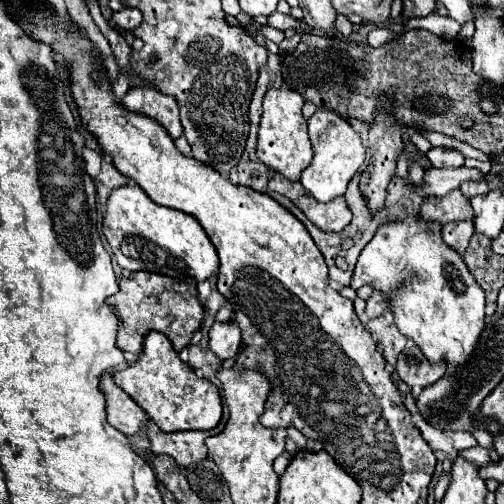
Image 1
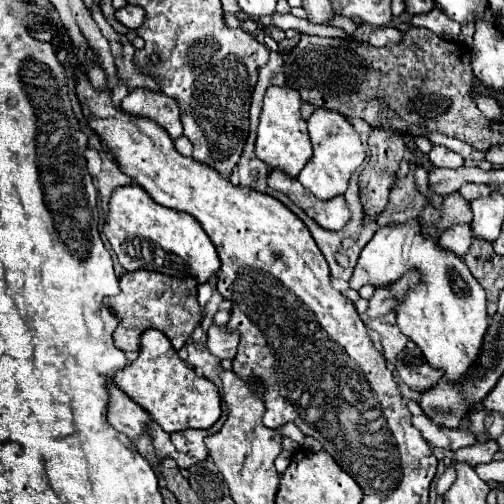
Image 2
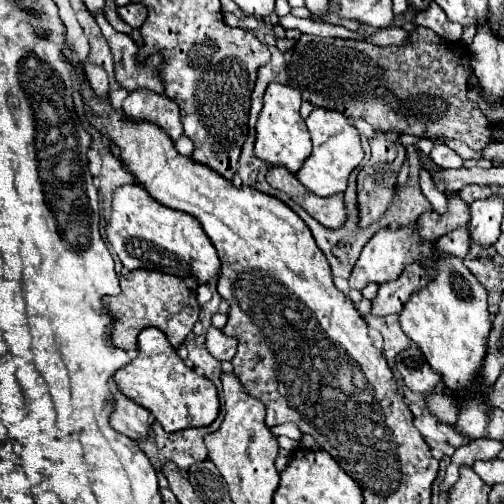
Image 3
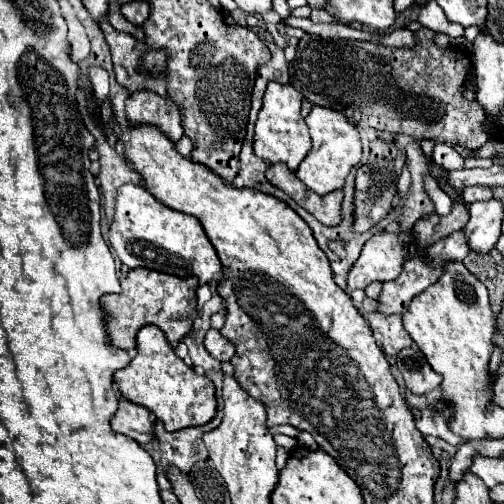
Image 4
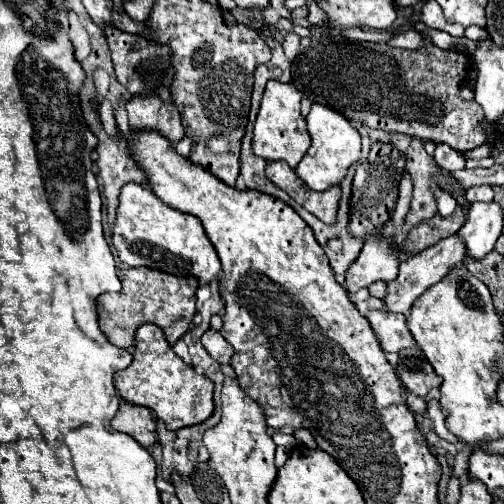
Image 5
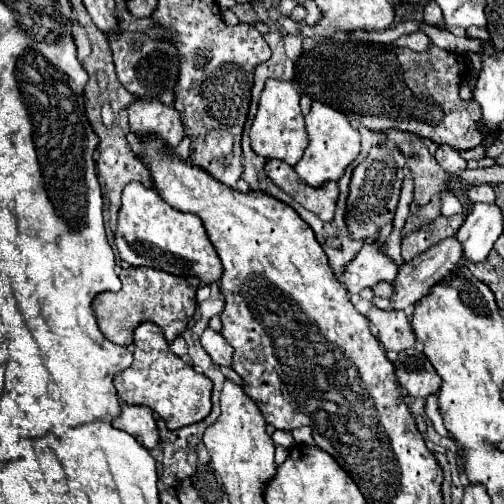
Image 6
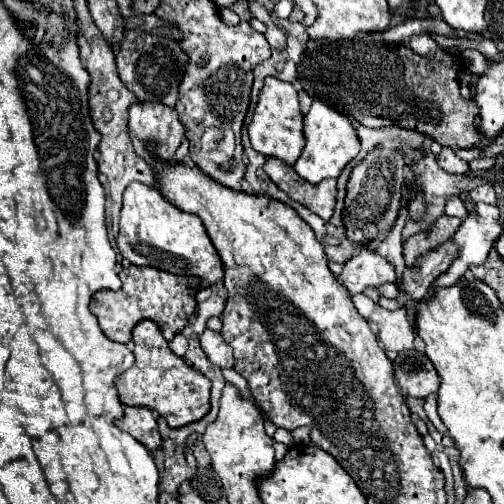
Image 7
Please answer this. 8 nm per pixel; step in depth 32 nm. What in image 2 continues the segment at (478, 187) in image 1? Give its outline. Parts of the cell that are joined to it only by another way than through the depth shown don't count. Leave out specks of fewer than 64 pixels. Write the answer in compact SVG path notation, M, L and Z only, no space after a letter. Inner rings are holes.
M464 184L460 188L460 194L466 202L470 202L470 200L480 198L480 196L490 196L490 186L486 186L486 184Z

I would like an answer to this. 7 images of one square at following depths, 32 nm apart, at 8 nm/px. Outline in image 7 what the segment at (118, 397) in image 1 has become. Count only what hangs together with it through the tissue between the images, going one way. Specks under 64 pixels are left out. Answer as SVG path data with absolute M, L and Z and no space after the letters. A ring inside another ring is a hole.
M124 408L124 418L116 420L116 426L128 434L132 434L140 444L144 444L150 452L162 446L158 424L154 414L148 408Z

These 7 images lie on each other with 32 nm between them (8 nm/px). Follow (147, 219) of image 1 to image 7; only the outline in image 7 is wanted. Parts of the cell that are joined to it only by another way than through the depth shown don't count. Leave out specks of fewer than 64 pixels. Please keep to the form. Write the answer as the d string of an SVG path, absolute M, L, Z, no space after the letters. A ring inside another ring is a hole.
M132 182L126 188L120 214L120 234L116 242L122 258L130 264L152 266L180 276L198 276L202 288L208 288L224 278L224 262L220 260L200 218L170 204L158 188L150 188L140 182Z

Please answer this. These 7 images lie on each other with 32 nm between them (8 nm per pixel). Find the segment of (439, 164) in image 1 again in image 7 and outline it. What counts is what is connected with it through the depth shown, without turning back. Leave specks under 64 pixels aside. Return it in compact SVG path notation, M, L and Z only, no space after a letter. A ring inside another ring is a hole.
M444 148L436 158L438 158L440 168L444 168L446 172L452 172L452 174L466 174L466 172L470 170L468 162L460 160L460 158L454 154L452 148Z

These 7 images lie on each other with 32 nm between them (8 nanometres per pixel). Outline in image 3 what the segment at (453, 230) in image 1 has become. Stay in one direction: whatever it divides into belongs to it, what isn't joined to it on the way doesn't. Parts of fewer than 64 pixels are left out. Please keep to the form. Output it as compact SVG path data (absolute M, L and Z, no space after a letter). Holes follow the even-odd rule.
M458 228L458 230L450 232L450 236L444 236L444 240L438 240L434 244L434 250L436 250L438 256L456 256L456 258L462 260L470 250L468 230Z

